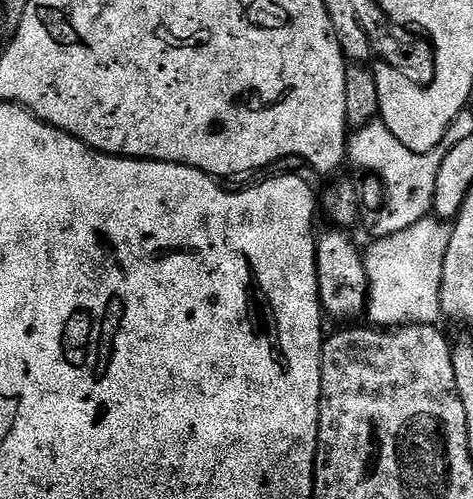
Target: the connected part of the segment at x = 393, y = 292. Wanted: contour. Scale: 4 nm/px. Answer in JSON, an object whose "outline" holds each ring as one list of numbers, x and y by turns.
{"outline":[[426,218,399,230,399,234,383,236,372,241,374,244,364,249,365,269,369,283,369,303,367,316,374,325,382,328,399,328,403,324,437,324,441,315,441,279,443,262,447,258,447,246,451,242,451,228,440,218]]}

